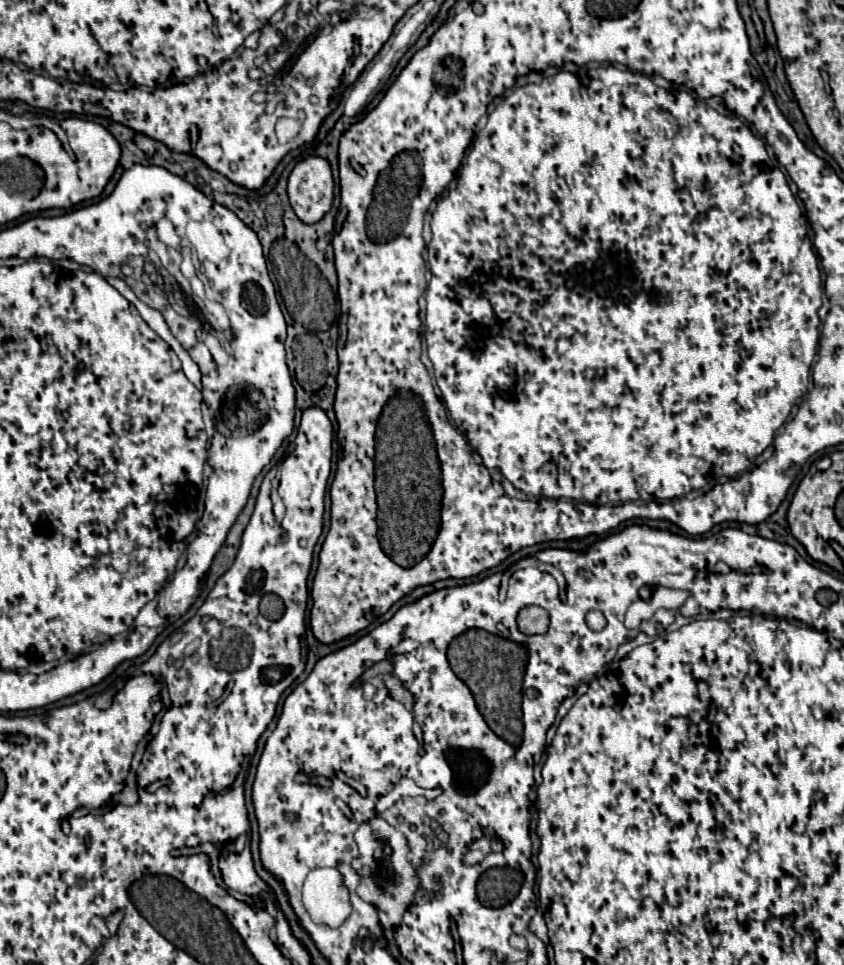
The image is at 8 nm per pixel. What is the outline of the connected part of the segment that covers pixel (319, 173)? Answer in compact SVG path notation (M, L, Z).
M326 159L300 161L288 179L288 199L302 223L318 223L332 207L334 179Z

